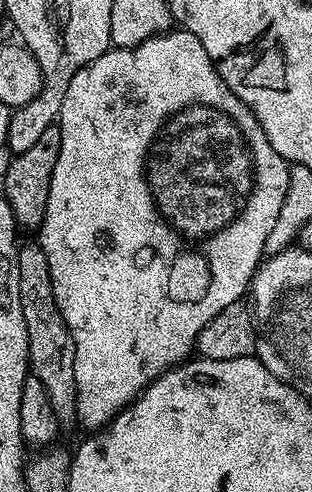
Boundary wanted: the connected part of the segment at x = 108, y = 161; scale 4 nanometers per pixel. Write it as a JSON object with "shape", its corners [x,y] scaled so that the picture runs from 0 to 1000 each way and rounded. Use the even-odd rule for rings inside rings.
{"shape":[[[542,61],[516,73],[484,73],[478,81],[426,98],[362,96],[356,102],[330,106],[317,118],[279,130],[263,142],[250,142],[250,150],[237,150],[237,159],[212,183],[212,199],[199,207],[186,258],[199,272],[199,289],[186,305],[186,329],[173,329],[173,354],[160,362],[160,402],[147,411],[141,457],[122,467],[122,480],[128,480],[122,482],[122,494],[128,506],[147,516],[147,533],[160,541],[160,573],[173,589],[173,606],[186,614],[186,630],[199,638],[237,695],[244,850],[253,868],[282,870],[269,874],[321,874],[349,862],[394,829],[407,829],[462,791],[478,789],[519,758],[542,756],[548,748],[593,738],[619,722],[628,689],[660,663],[660,654],[699,646],[699,638],[712,638],[712,630],[724,630],[724,622],[772,616],[779,602],[769,600],[779,593],[785,600],[798,591],[808,563],[821,559],[821,547],[833,543],[849,526],[853,482],[862,480],[865,467],[875,465],[878,451],[891,451],[891,427],[904,427],[904,411],[917,402],[917,386],[923,384],[923,343],[929,335],[920,325],[897,319],[891,305],[878,305],[878,297],[865,297],[865,280],[853,280],[827,240],[814,240],[808,226],[747,191],[737,175],[724,175],[724,167],[712,167],[712,159],[692,148],[692,138],[679,132],[673,110],[660,110],[660,102],[647,93],[647,85],[635,85],[635,77],[622,77],[622,69],[587,61]]]}

